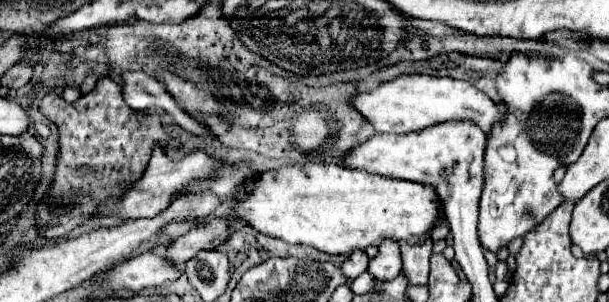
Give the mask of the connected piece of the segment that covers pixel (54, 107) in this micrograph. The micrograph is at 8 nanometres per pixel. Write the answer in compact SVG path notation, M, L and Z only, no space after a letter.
M110 78L68 104L56 94L40 100L40 112L58 126L58 156L52 188L34 204L36 230L42 238L62 238L86 224L106 200L118 200L126 188L140 180L156 144L166 148L166 134L158 114L134 112L122 100L122 90Z

